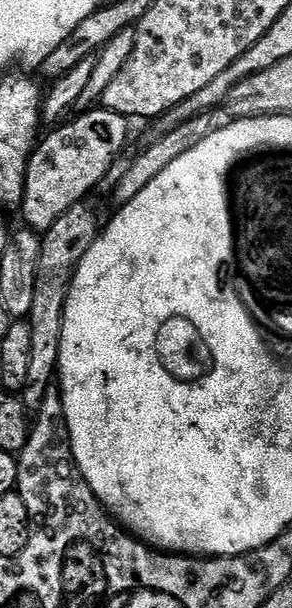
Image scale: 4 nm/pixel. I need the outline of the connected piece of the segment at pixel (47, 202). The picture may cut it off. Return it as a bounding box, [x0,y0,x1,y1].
[18,109,129,233]

